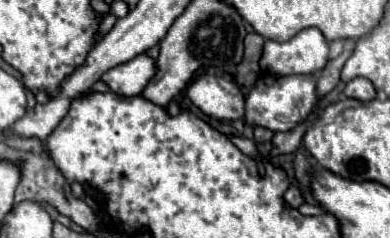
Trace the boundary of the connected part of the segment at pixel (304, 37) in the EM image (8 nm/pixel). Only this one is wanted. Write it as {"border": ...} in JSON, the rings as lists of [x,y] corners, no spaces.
{"border":[[[304,29],[290,41],[266,41],[260,69],[272,75],[306,75],[324,69],[328,61],[328,41],[318,29]]]}

